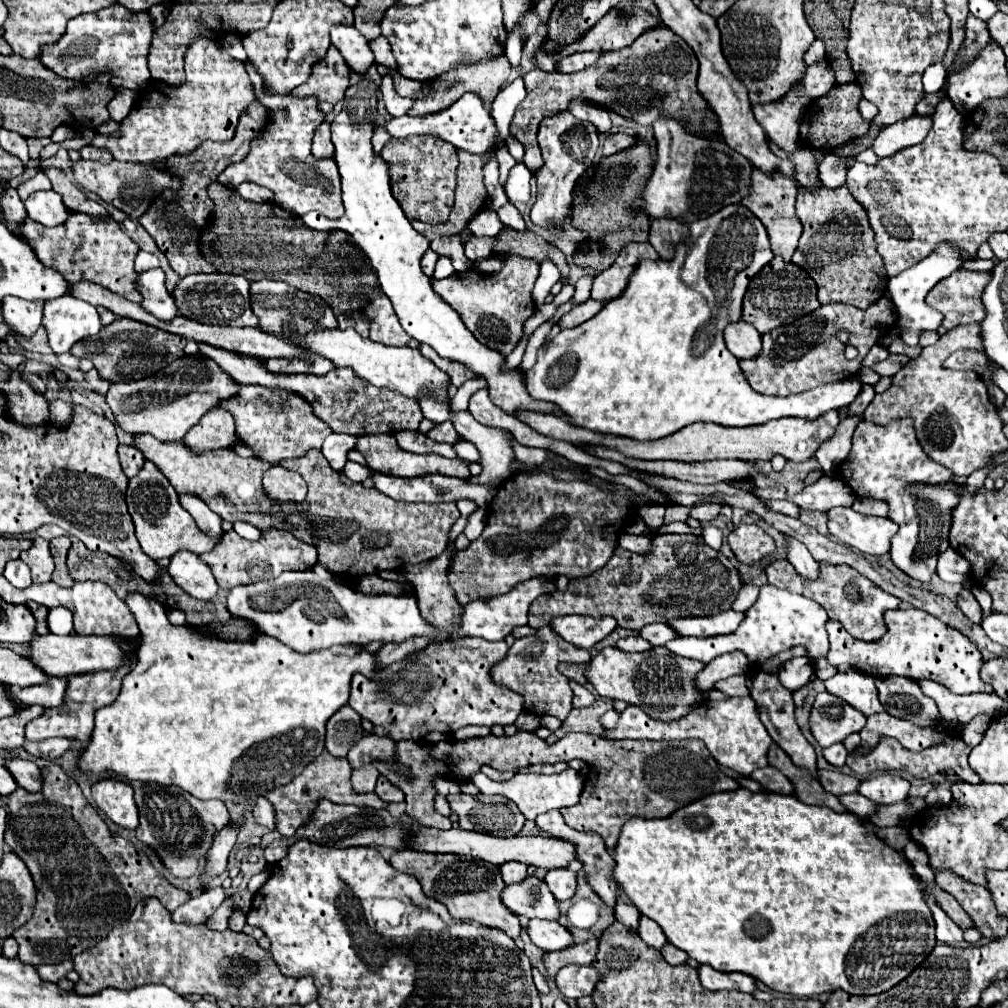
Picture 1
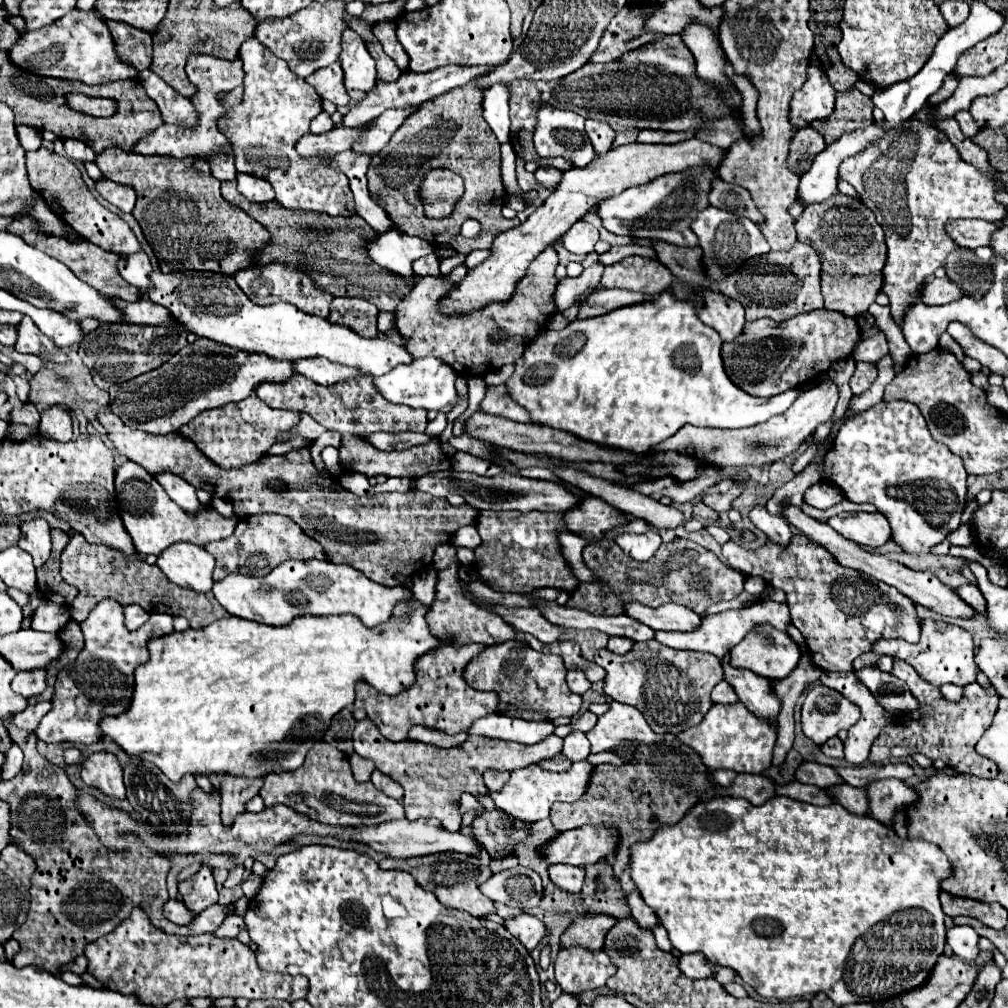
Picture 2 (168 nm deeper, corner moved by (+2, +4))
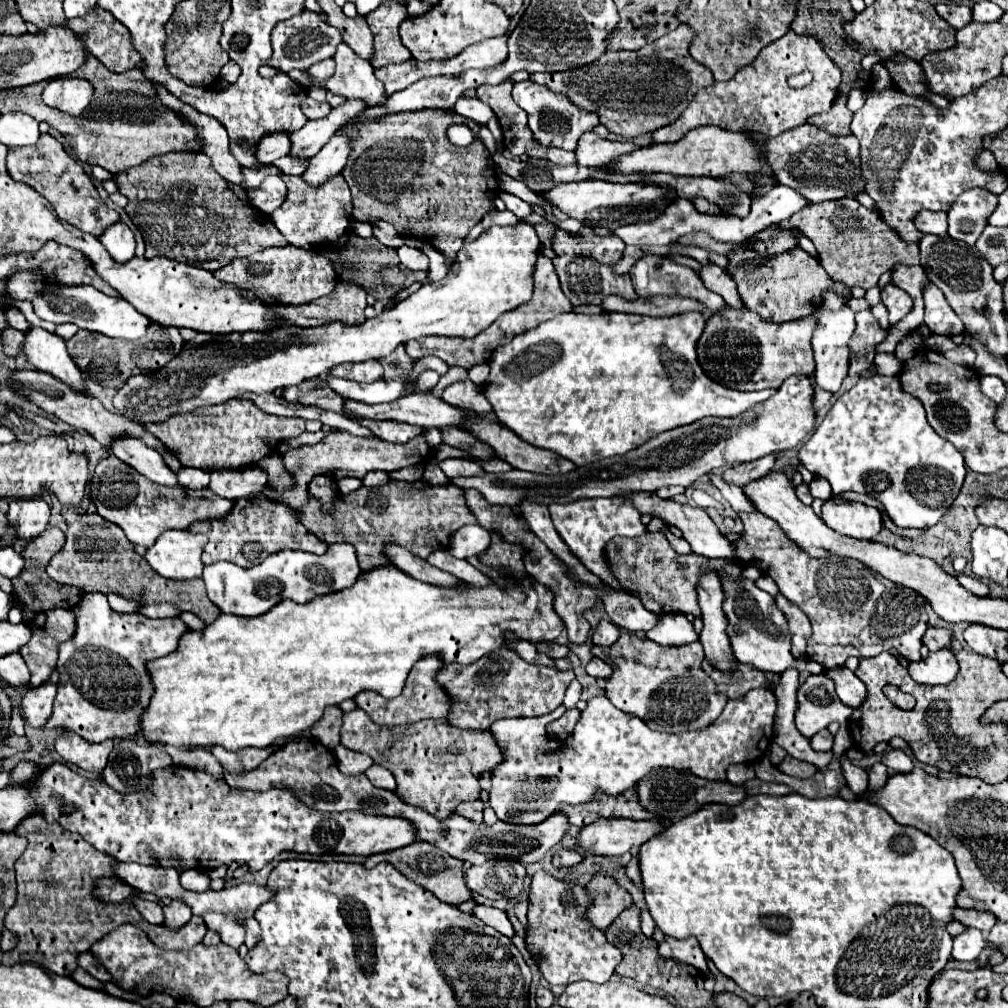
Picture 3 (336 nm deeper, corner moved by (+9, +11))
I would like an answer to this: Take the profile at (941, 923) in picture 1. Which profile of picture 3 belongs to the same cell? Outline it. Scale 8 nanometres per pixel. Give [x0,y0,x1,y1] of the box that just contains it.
[951,928,985,962]

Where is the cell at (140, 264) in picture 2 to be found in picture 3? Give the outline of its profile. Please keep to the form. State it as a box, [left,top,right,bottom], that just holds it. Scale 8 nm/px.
[99,222,135,262]

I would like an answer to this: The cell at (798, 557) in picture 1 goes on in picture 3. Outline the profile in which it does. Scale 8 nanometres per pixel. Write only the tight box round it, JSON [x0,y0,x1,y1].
[711,476,755,512]

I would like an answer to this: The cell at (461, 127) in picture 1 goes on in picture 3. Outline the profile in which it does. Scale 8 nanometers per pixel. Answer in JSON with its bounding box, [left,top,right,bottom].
[257,134,289,164]

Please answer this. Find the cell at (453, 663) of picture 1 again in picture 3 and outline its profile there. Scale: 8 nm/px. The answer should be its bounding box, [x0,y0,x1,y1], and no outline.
[353,656,453,726]

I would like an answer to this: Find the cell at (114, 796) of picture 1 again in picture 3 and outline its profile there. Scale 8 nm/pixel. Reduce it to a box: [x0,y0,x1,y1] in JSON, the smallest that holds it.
[55,732,113,774]

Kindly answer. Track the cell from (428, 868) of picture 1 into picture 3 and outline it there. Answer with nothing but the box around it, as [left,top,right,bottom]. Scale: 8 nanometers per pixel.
[365,842,471,906]

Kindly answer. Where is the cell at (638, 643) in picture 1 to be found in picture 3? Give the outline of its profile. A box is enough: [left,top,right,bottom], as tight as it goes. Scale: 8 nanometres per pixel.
[591,620,621,646]

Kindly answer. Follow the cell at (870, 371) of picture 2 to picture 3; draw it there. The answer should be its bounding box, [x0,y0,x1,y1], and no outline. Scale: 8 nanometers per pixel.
[849,310,887,376]

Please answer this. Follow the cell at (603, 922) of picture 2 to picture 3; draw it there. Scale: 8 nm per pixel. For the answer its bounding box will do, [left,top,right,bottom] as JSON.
[585,874,631,930]

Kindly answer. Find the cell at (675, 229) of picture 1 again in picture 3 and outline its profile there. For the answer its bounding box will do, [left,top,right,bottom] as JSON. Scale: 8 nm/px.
[699,262,743,310]

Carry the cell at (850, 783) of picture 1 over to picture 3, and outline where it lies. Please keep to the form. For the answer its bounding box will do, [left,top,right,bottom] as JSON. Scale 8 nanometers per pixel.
[777,756,817,778]

